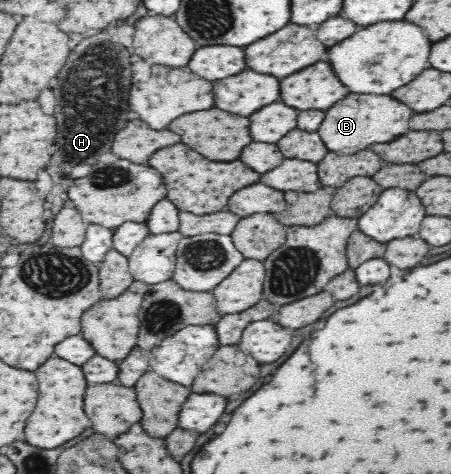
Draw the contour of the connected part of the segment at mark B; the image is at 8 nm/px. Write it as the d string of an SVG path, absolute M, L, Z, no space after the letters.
M349 93L341 103L335 103L325 111L325 119L319 127L319 135L329 147L329 151L337 151L339 155L353 155L361 149L367 149L373 143L389 143L399 135L409 131L409 119L413 111L391 95L353 95Z

